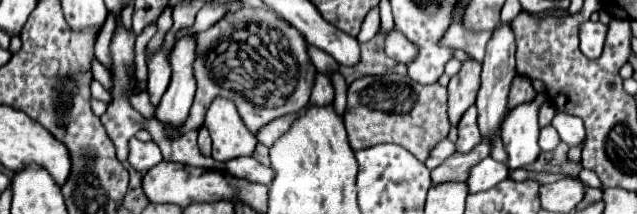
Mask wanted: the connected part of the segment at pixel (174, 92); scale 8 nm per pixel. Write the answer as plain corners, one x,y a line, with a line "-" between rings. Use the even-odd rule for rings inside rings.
193,34
181,38
171,52
171,68
173,68
171,84
155,112
155,116
163,120
171,136
179,136
177,128
181,126
181,120
187,118
195,96
195,82
193,82
195,44
191,38

